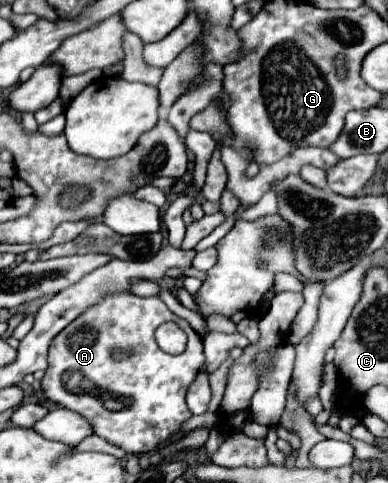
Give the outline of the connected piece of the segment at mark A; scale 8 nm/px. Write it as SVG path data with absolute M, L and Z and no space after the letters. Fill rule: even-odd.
M118 292L106 296L102 302L90 306L80 318L70 322L50 344L48 370L42 380L44 396L72 412L78 412L88 420L94 434L106 442L122 448L126 454L148 454L172 438L180 438L182 424L192 416L186 406L188 386L196 380L204 364L202 336L190 328L190 324L168 310L160 298L140 298L132 292ZM164 322L176 322L188 334L188 346L182 354L166 354L154 338L154 332ZM112 352L128 352L126 358L114 360Z

